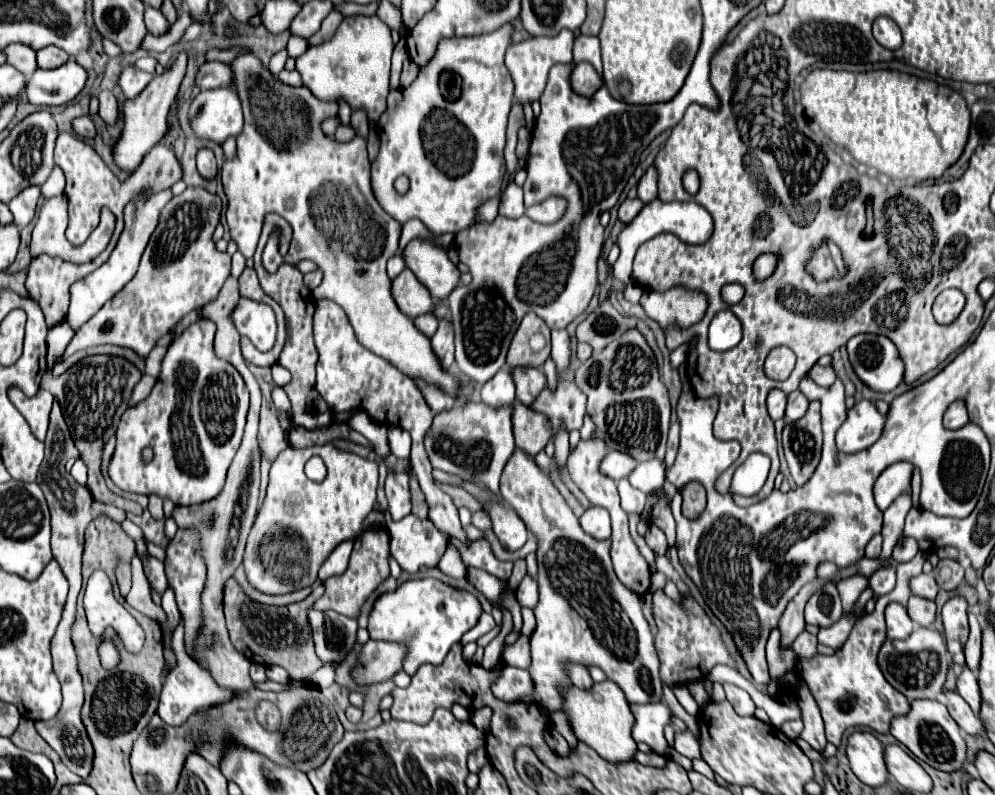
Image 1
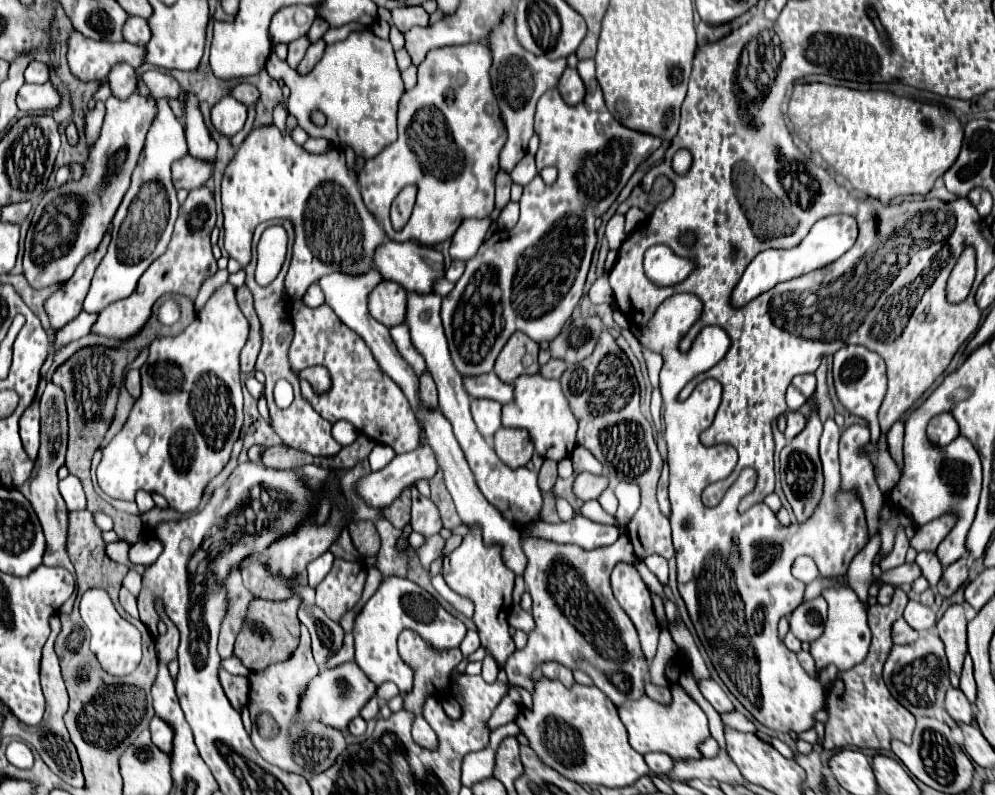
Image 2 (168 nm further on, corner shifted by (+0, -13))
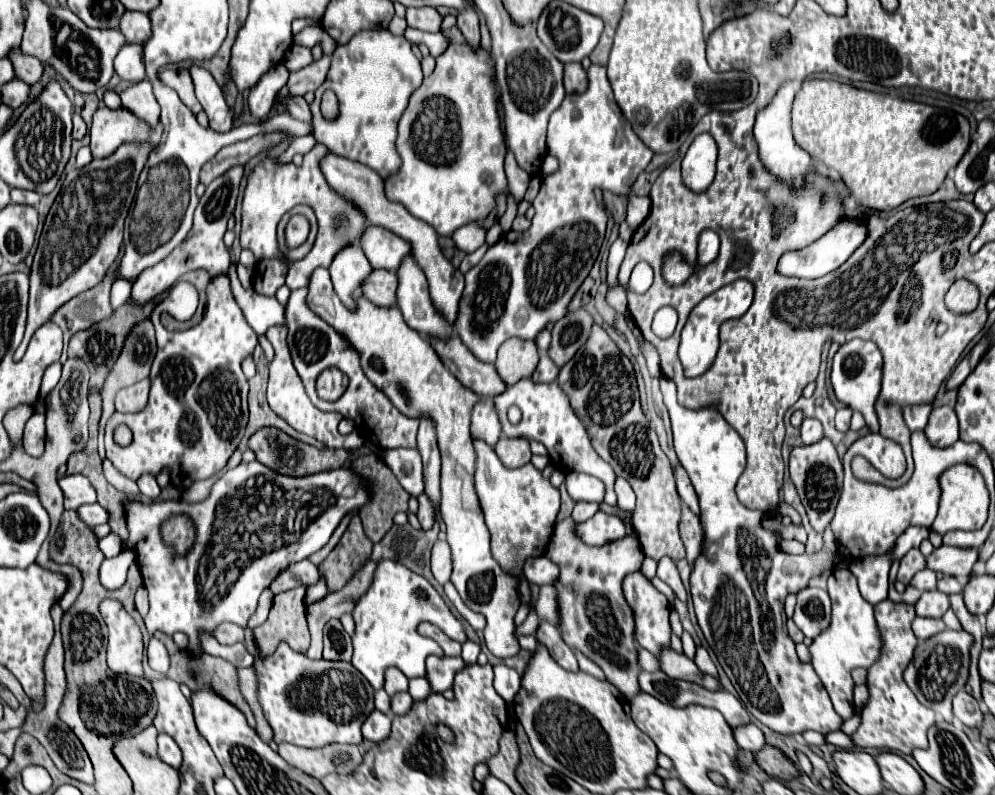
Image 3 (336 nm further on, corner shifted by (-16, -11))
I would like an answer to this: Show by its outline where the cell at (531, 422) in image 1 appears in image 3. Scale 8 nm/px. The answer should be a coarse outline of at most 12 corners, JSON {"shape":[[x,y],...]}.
{"shape":[[502,435],[494,449],[500,461],[524,467],[532,459],[530,443]]}

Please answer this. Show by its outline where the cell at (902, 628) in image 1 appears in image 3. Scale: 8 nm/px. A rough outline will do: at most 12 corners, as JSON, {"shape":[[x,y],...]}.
{"shape":[[916,617],[912,631],[920,641],[944,631],[942,619]]}

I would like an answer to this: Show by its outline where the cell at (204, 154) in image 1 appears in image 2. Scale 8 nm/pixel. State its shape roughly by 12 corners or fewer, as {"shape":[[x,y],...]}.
{"shape":[[186,91],[186,139],[190,155],[216,159],[198,97]]}

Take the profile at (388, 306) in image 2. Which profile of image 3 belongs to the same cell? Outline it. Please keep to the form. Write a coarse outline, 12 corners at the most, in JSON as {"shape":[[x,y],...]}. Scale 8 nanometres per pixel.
{"shape":[[374,271],[364,297],[378,307],[396,307],[396,273]]}

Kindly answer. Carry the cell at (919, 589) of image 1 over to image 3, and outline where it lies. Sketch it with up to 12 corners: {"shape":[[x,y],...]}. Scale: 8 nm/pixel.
{"shape":[[946,575],[938,581],[938,591],[946,595],[962,593],[962,585]]}

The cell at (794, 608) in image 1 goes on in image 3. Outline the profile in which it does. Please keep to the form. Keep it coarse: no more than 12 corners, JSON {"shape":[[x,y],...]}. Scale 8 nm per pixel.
{"shape":[[934,549],[926,569],[968,577],[976,549]]}

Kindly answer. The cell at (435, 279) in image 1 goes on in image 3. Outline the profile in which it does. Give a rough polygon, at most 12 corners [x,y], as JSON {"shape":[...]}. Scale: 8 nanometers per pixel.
{"shape":[[370,225],[360,239],[374,269],[396,271],[412,245]]}

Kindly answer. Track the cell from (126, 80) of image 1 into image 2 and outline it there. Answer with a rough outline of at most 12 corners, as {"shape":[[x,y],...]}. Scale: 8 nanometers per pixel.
{"shape":[[116,63],[108,73],[112,95],[126,99],[136,91],[136,71]]}

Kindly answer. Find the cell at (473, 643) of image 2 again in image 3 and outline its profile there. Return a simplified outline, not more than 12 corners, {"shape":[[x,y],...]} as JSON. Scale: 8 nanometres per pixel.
{"shape":[[466,641],[462,645],[462,659],[468,665],[476,663],[480,643]]}

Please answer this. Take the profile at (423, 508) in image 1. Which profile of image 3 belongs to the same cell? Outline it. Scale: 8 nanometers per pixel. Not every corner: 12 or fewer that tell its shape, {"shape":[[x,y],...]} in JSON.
{"shape":[[378,455],[354,459],[352,469],[372,483],[360,509],[366,537],[380,543],[412,495]]}

